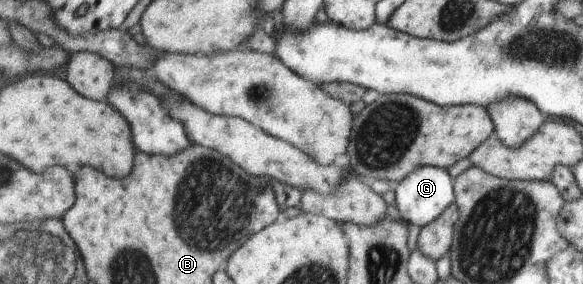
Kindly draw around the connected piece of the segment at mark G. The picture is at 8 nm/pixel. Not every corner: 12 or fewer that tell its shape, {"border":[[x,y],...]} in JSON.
{"border":[[420,166],[394,190],[402,221],[430,224],[455,201],[444,168]]}

